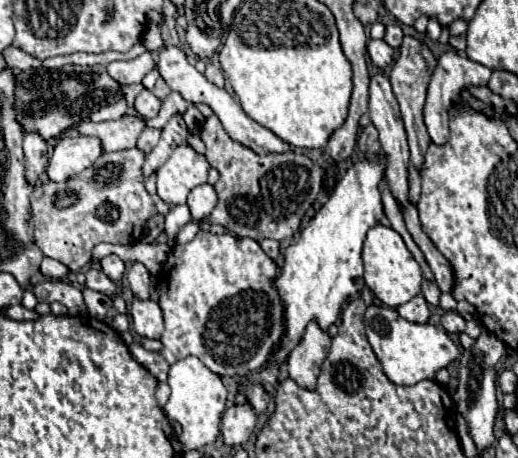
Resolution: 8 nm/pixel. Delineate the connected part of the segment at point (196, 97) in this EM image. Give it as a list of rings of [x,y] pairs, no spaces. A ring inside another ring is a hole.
[[[175,46],[163,48],[163,50],[159,52],[157,70],[159,70],[161,78],[169,84],[169,88],[175,90],[175,92],[179,92],[187,102],[191,102],[191,104],[199,104],[199,102],[201,102],[201,104],[207,104],[207,106],[217,114],[217,118],[221,120],[221,124],[223,124],[223,128],[227,130],[227,134],[229,134],[233,140],[241,142],[243,146],[251,148],[253,152],[257,152],[257,154],[269,154],[269,152],[287,152],[287,150],[291,150],[289,144],[285,144],[281,138],[277,138],[271,130],[267,130],[265,126],[261,126],[261,124],[257,124],[253,118],[249,118],[249,116],[243,112],[243,108],[239,106],[239,100],[237,100],[235,96],[231,96],[225,88],[219,88],[219,86],[211,84],[201,72],[197,72],[195,66],[191,66],[191,64],[187,62],[187,56],[185,56],[183,50],[179,50],[179,48],[175,48]]]

